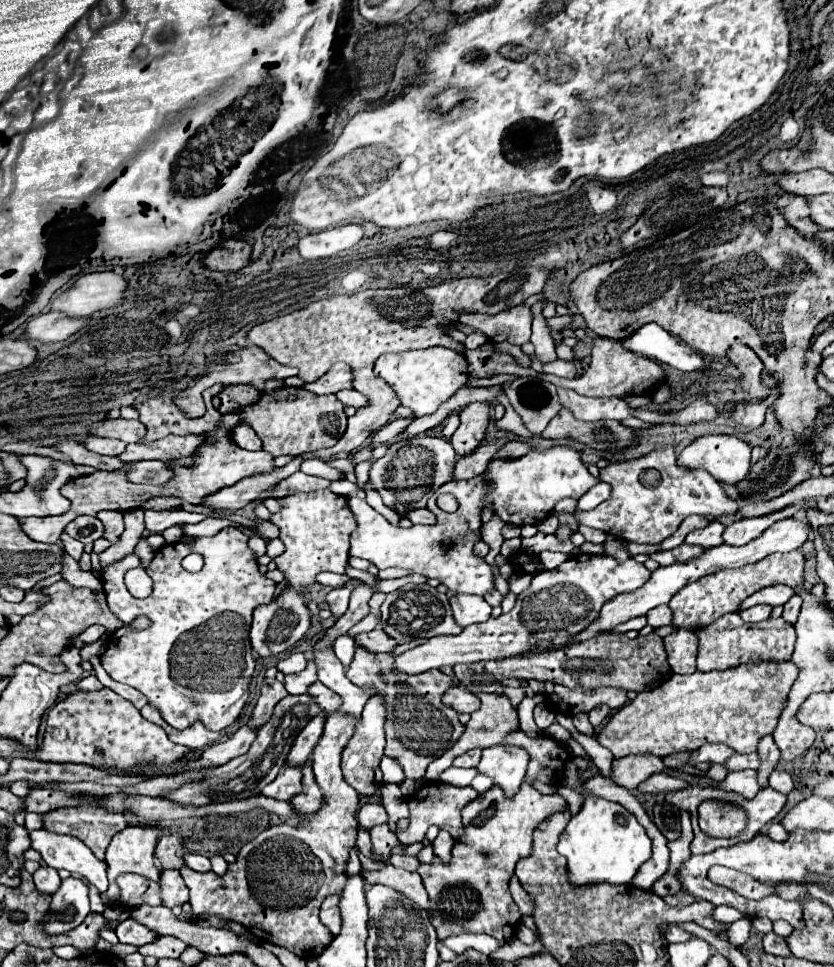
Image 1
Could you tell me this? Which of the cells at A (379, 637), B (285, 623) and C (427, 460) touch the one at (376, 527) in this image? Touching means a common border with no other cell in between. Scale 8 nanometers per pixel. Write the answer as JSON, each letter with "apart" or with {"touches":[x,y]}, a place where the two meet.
{"A":"apart","B":{"touches":[354,529]},"C":{"touches":[439,485]}}

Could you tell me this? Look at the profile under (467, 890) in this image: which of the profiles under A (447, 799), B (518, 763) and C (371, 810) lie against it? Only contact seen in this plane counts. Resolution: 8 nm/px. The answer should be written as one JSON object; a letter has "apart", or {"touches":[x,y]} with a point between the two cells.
{"A":{"touches":[462,821]},"B":{"touches":[504,793]},"C":"apart"}

